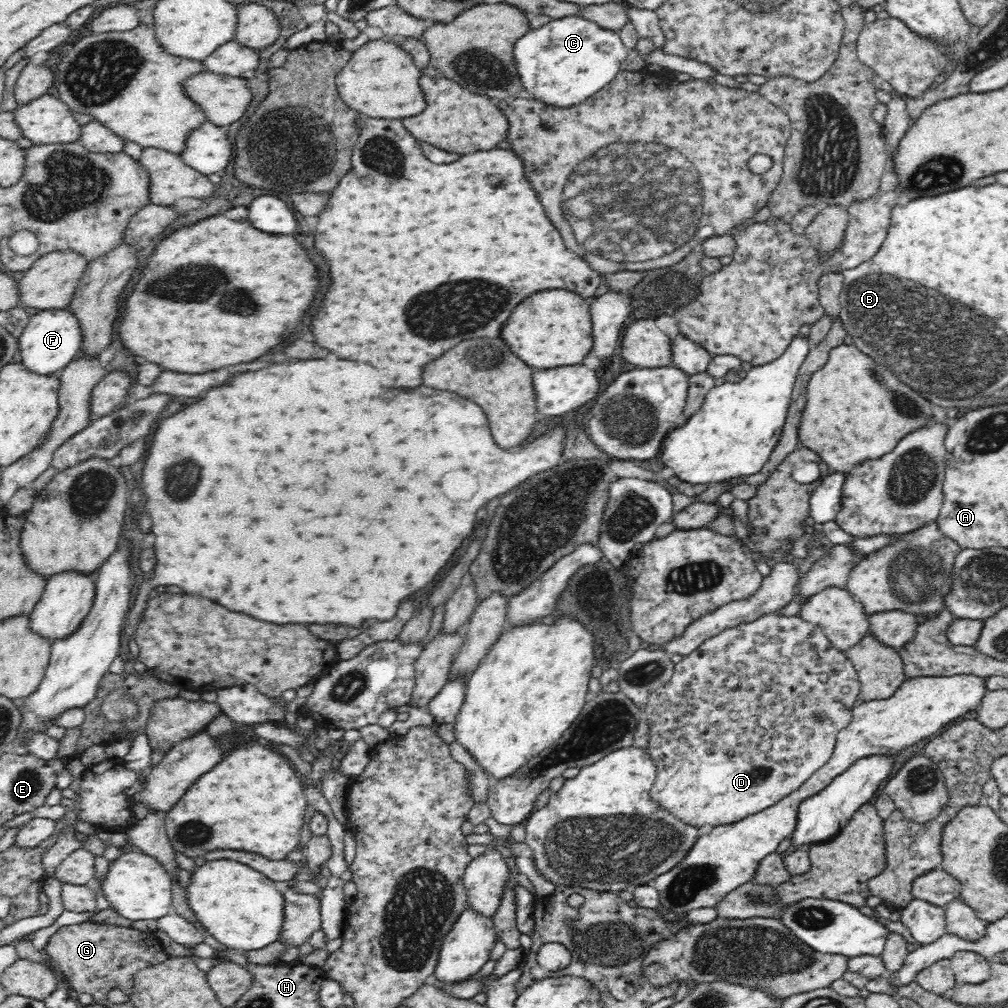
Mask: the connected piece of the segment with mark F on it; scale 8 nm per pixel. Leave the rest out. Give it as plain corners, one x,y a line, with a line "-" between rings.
67,308
42,310
30,316
29,323
18,339
23,365
38,374
52,374
70,364
79,355
83,343
80,321

